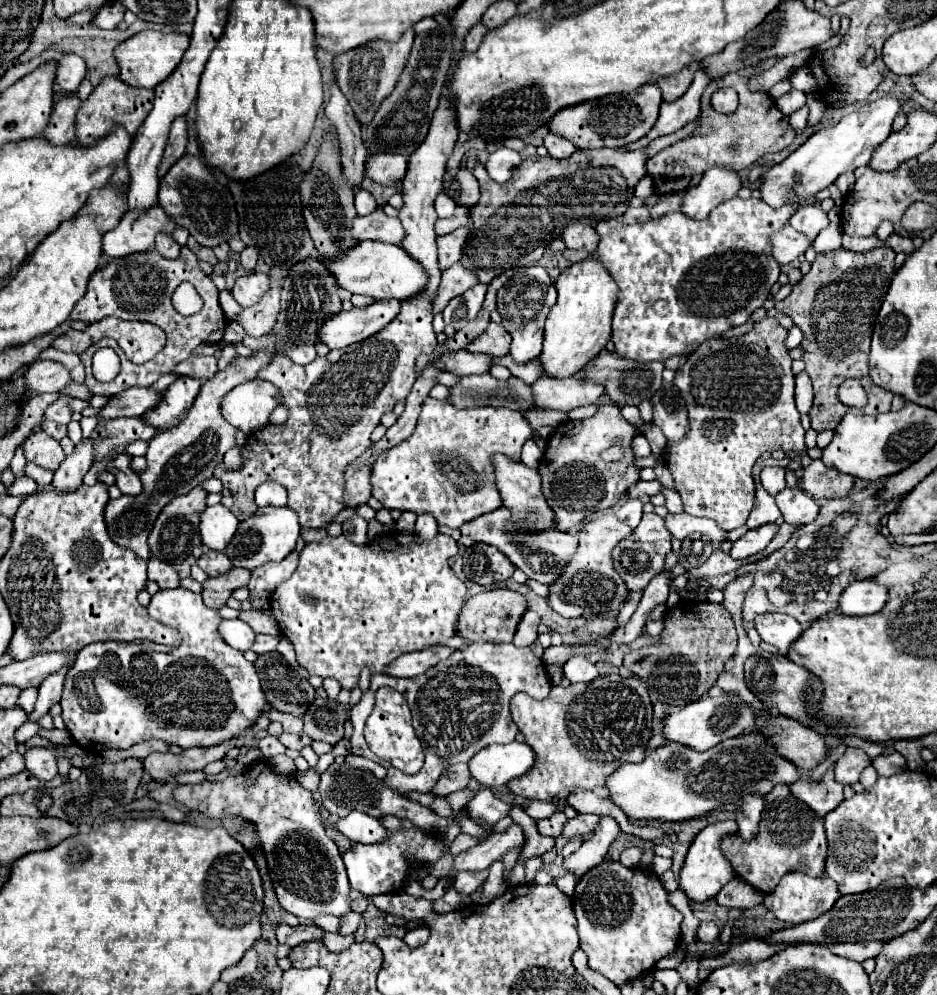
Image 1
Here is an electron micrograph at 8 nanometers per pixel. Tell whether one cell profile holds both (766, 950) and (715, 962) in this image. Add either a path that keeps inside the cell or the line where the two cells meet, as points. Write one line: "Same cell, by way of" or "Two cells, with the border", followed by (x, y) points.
Same cell, by way of (727, 957)

